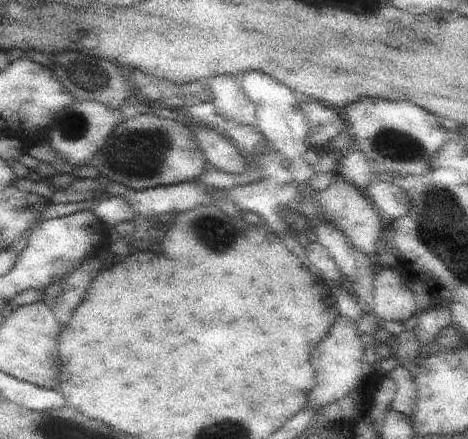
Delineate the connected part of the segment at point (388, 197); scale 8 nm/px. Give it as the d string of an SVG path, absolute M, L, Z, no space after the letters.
M375 181L368 189L368 199L385 220L402 219L412 208L406 190L390 182Z

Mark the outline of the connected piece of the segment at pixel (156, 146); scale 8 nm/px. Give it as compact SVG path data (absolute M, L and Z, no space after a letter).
M148 113L118 124L89 165L94 166L107 181L114 180L135 190L196 181L209 168L185 117L174 121Z

